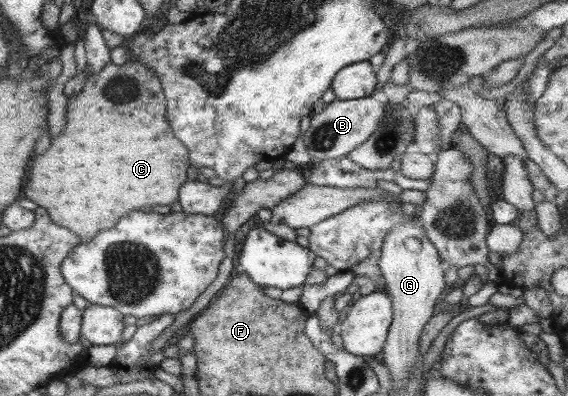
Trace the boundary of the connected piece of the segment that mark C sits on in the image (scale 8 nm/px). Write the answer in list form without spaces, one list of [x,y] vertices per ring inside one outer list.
[[[127,61],[122,65],[109,62],[99,72],[89,74],[80,93],[73,95],[65,107],[65,126],[51,138],[49,148],[35,156],[23,184],[23,196],[45,208],[51,222],[71,230],[79,243],[86,243],[105,228],[111,228],[125,212],[149,202],[169,206],[177,201],[177,188],[187,179],[187,150],[177,142],[167,124],[165,99],[159,79],[142,62]]]

